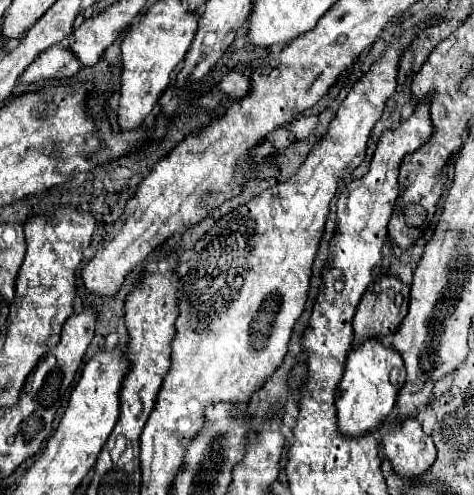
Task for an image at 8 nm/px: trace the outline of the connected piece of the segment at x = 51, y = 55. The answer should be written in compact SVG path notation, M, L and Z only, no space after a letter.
M51 46L49 50L41 52L29 68L23 72L21 80L31 84L37 80L51 80L51 78L69 78L81 68L77 56L69 52L67 46Z

